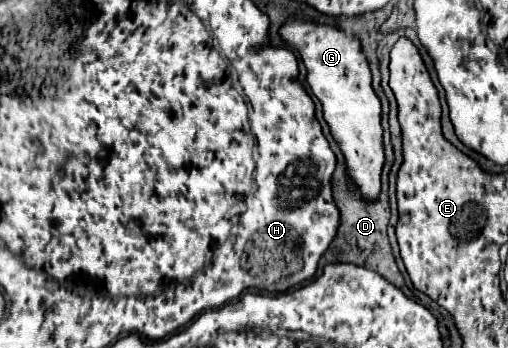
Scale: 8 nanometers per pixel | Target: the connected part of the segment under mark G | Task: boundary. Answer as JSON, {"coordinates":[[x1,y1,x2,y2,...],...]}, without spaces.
{"coordinates":[[289,16,283,22,279,36,303,58,307,68,305,80,323,106,323,118,345,156,351,184,361,192,365,202,375,202,381,194,381,170,385,164,381,100,371,86,371,68,359,38,349,38,347,32,335,26,317,24,297,16]]}

